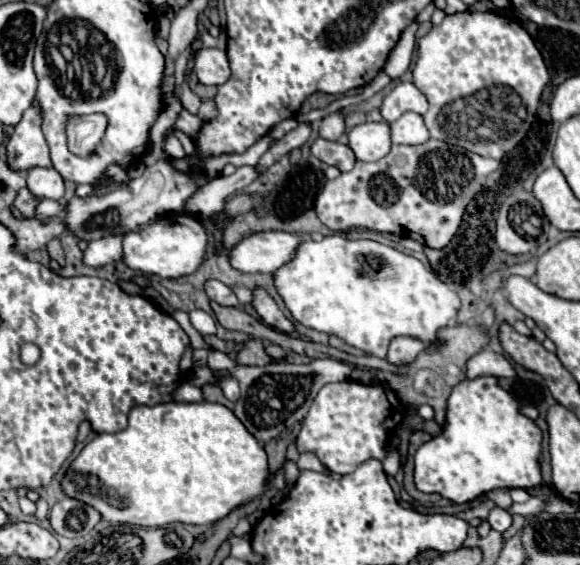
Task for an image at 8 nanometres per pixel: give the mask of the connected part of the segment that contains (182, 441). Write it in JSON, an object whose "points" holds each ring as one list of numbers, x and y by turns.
{"points":[[169,402,157,406,135,406,129,426,117,434,97,434,73,460,61,486,65,494,101,512,113,524,135,524,159,528,173,522,215,524,235,508,261,498,269,488,271,472,267,452,243,422,223,404,213,402]]}

